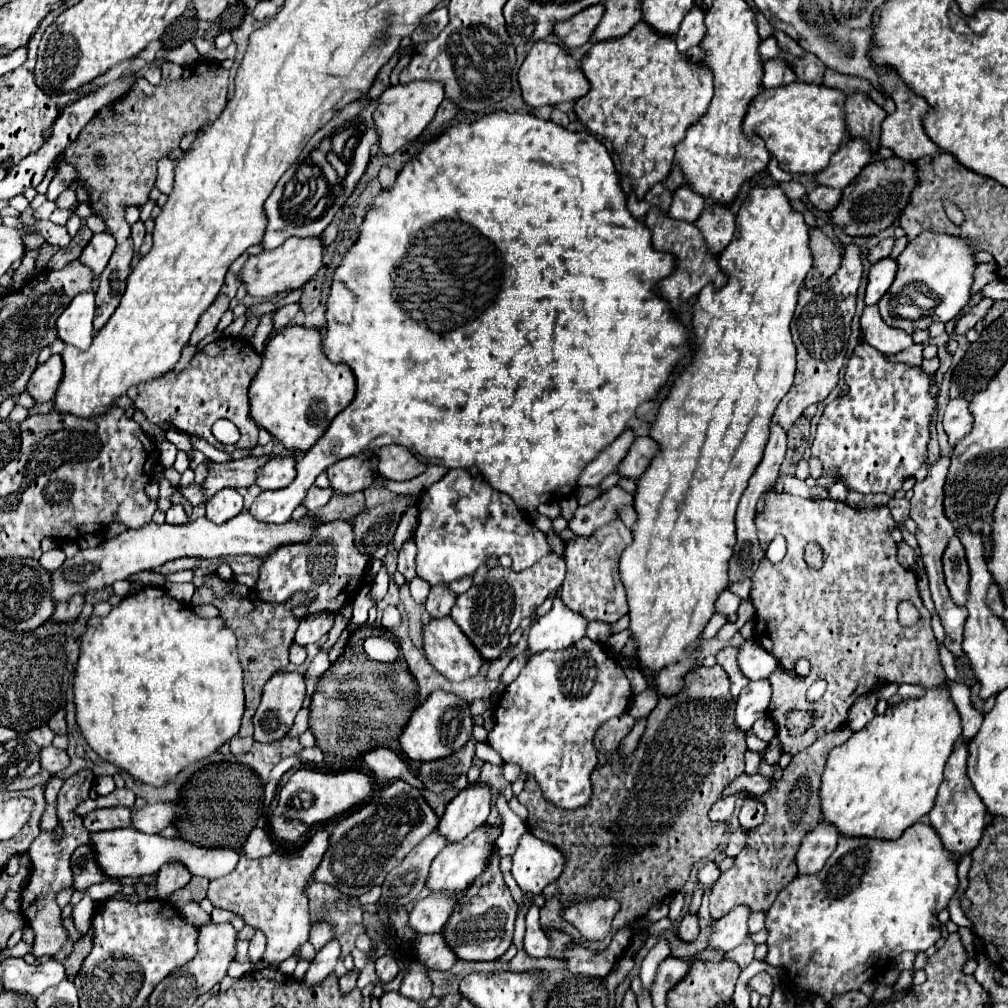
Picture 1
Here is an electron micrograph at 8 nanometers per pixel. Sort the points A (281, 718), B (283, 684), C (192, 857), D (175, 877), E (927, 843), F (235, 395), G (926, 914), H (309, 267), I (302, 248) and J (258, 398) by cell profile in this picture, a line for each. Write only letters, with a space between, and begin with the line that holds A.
A B
C
D
E G
F
H I
J

